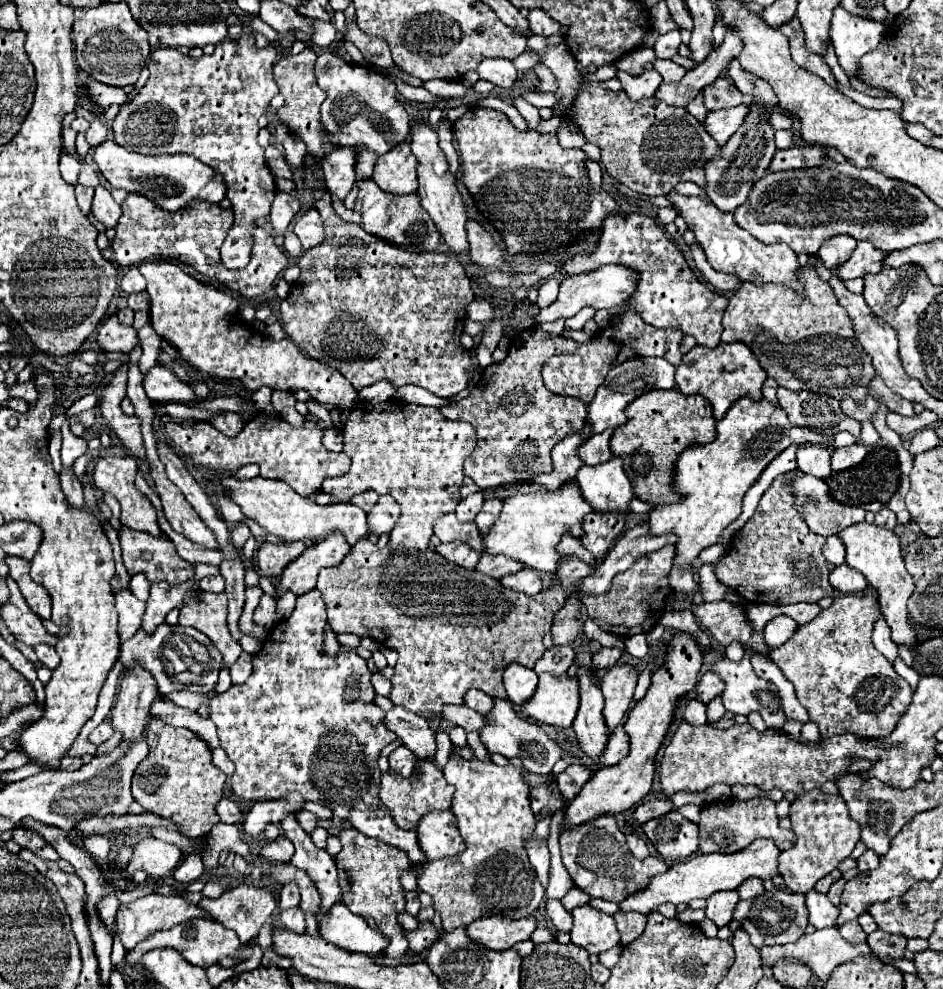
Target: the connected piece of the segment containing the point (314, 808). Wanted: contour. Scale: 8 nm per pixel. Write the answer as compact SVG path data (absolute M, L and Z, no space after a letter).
M310 801L305 802L302 810L310 811L321 819L331 819L333 817L333 813L328 807Z

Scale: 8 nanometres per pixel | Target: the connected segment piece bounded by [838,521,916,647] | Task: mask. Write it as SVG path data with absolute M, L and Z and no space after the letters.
M862 521L862 523L854 523L854 525L846 527L844 531L840 531L838 539L846 547L846 563L850 567L858 569L868 579L868 583L878 589L882 615L886 617L886 621L892 629L892 641L896 645L914 647L916 635L914 635L912 625L908 625L908 613L906 613L906 601L914 591L914 583L912 583L912 575L904 567L904 559L902 559L902 551L900 551L896 533Z

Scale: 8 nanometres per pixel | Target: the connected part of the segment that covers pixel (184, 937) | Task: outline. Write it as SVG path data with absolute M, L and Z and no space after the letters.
M196 917L196 919L184 921L184 923L180 923L180 925L172 927L172 929L168 929L168 931L158 931L156 935L144 939L144 941L138 943L132 951L126 953L124 961L126 961L130 967L136 967L138 959L140 959L146 951L156 949L156 947L172 947L172 949L176 949L180 955L184 955L184 959L186 959L188 963L192 963L192 965L216 965L220 957L232 957L232 955L236 955L236 953L240 951L240 947L244 947L244 949L242 949L242 961L246 961L246 959L250 957L250 953L252 953L252 945L250 945L250 943L242 943L242 941L238 939L238 935L236 935L232 929L224 927L222 923L218 923L218 921L214 921L214 919Z

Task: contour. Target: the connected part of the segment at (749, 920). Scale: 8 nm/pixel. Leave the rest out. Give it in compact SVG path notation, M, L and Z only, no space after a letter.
M774 891L774 893L758 895L756 899L750 899L750 901L738 901L734 919L750 935L750 941L754 943L754 947L786 945L786 943L794 943L804 933L808 925L808 911L804 907L804 895Z

